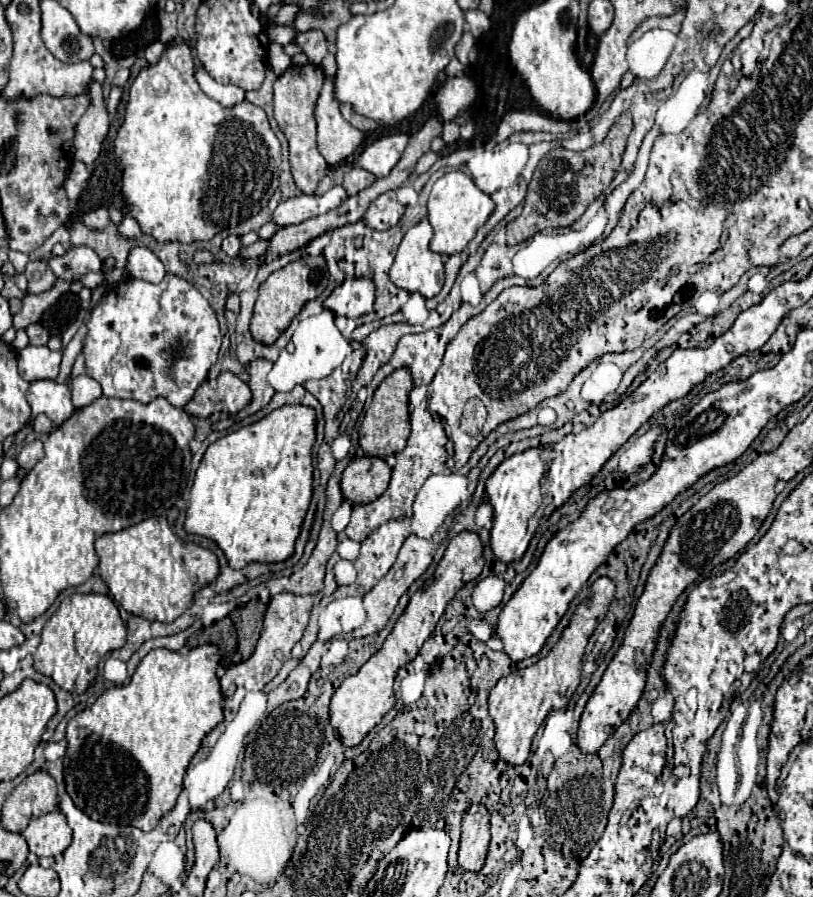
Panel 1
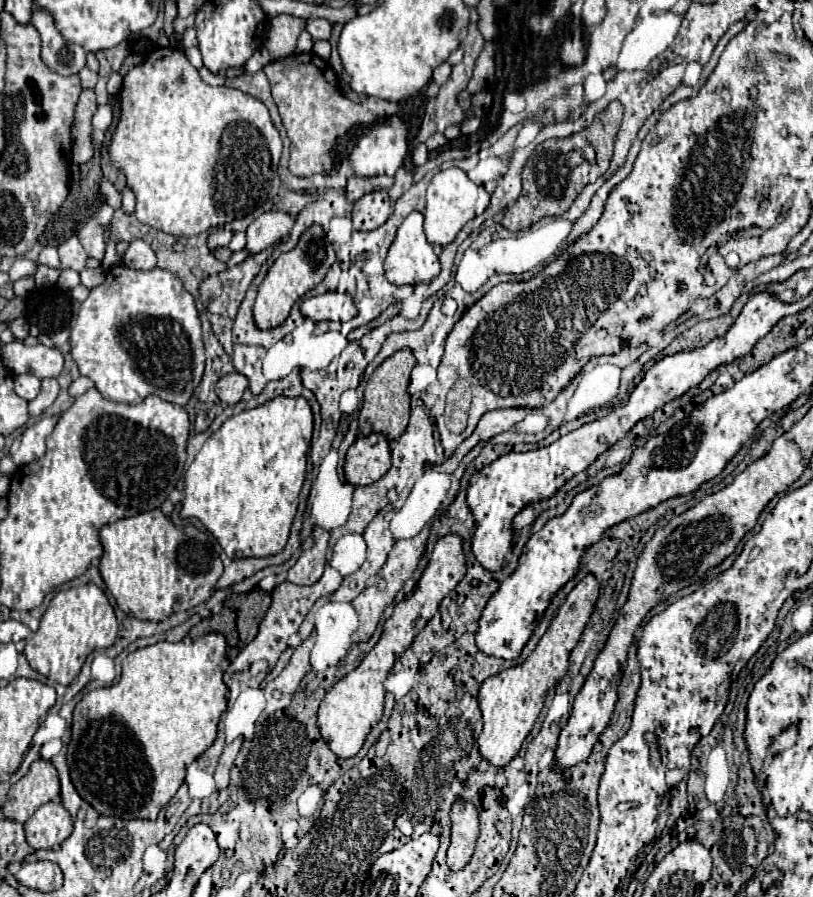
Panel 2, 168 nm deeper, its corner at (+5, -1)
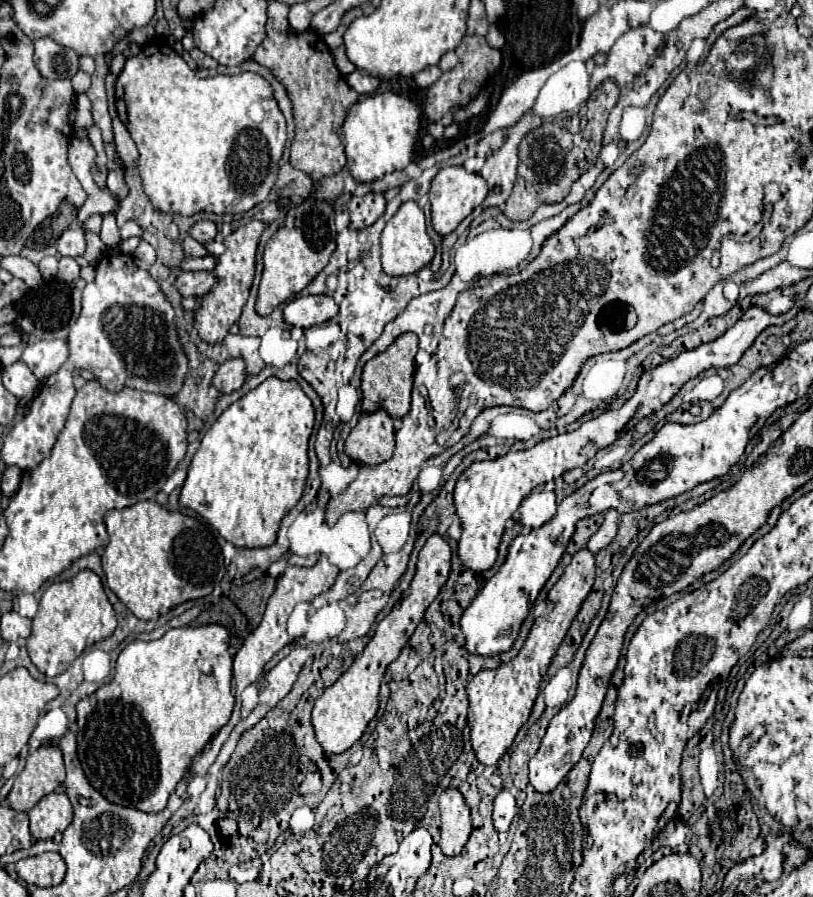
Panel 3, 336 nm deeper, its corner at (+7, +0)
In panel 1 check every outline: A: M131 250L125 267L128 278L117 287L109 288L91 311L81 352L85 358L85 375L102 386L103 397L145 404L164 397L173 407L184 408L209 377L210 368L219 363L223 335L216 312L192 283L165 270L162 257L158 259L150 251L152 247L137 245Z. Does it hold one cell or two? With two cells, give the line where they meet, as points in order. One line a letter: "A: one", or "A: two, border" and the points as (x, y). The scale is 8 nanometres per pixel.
A: two, border (167, 272), (157, 283), (129, 276)

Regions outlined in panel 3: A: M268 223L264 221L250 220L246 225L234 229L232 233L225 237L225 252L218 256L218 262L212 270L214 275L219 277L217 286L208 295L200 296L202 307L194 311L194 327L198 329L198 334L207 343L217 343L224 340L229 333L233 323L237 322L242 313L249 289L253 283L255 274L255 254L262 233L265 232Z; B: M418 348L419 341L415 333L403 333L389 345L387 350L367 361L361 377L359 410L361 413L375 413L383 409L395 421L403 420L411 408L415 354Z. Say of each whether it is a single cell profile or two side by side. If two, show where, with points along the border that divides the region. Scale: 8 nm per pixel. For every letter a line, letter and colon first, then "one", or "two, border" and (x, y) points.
A: one
B: one

